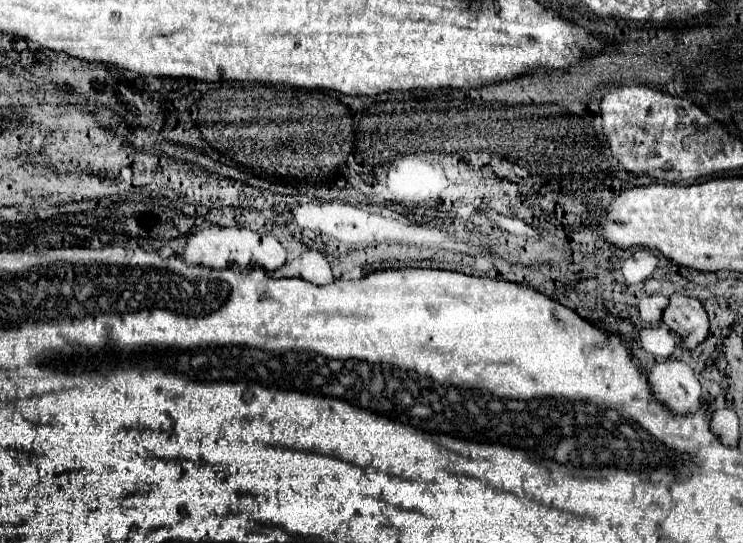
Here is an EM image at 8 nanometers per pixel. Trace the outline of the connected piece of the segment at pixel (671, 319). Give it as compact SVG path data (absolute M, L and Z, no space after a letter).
M685 295L669 297L669 305L663 311L663 323L683 339L691 337L691 349L707 337L709 329L709 319L703 305Z

